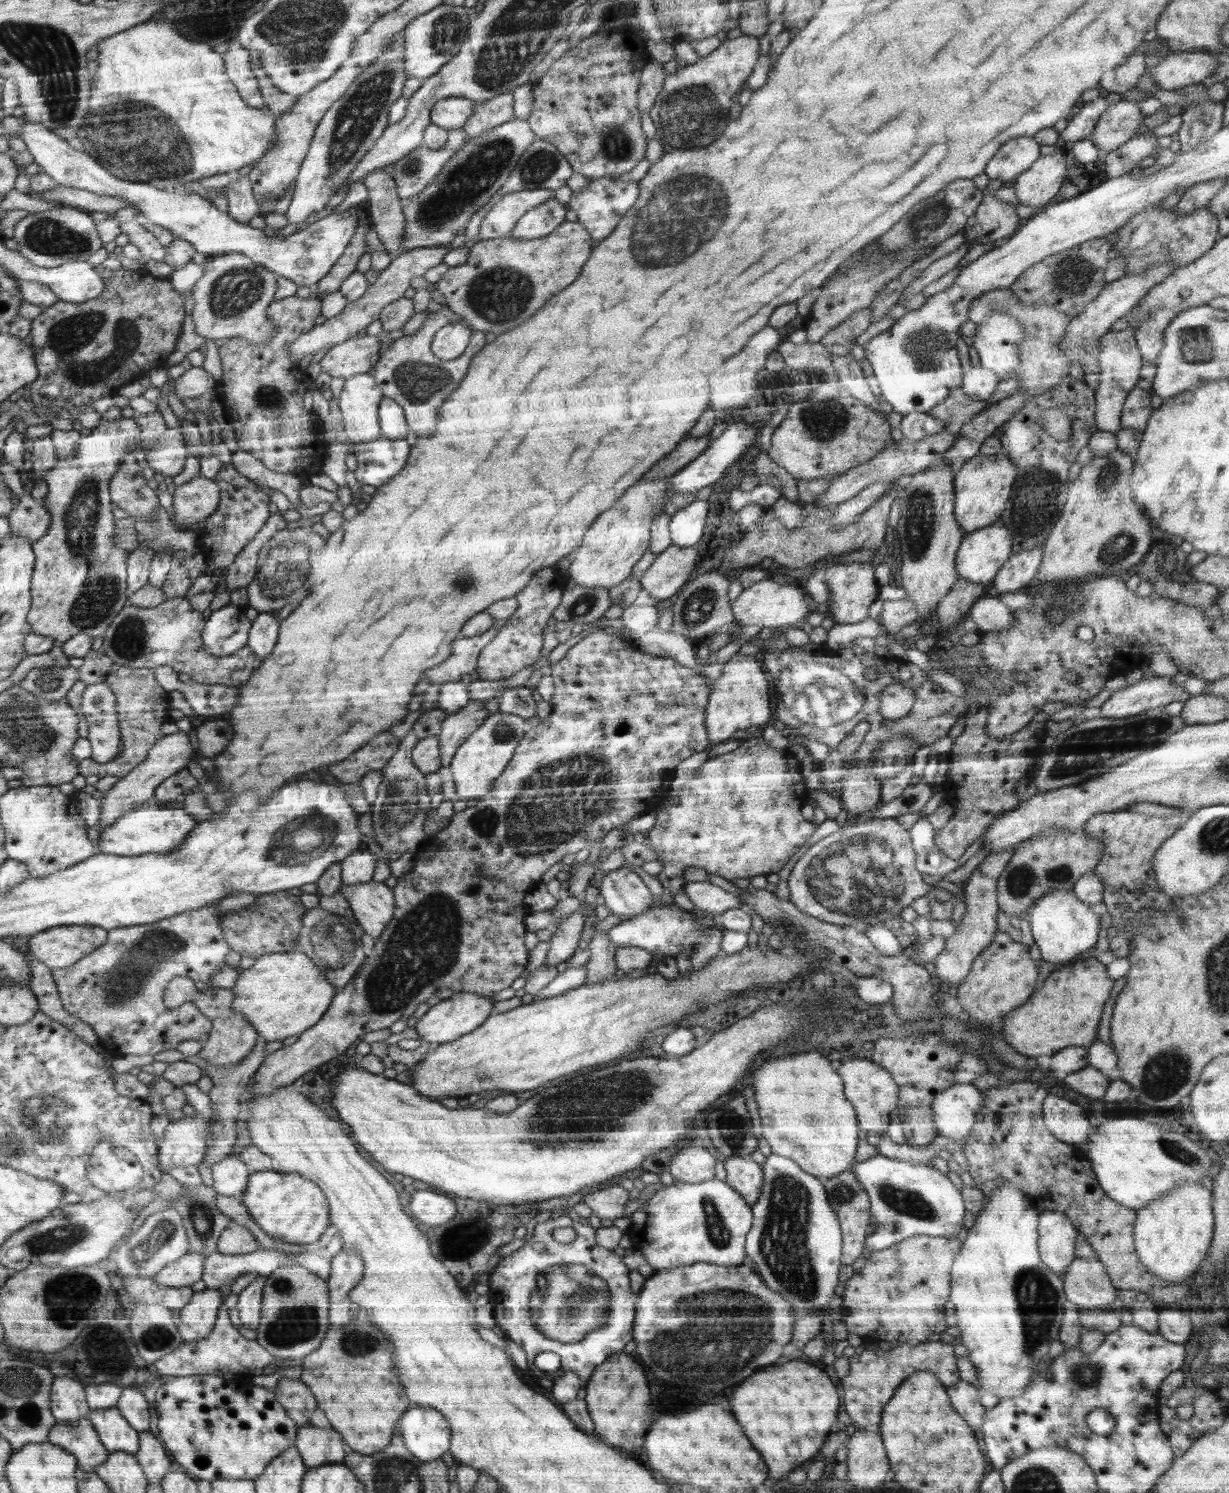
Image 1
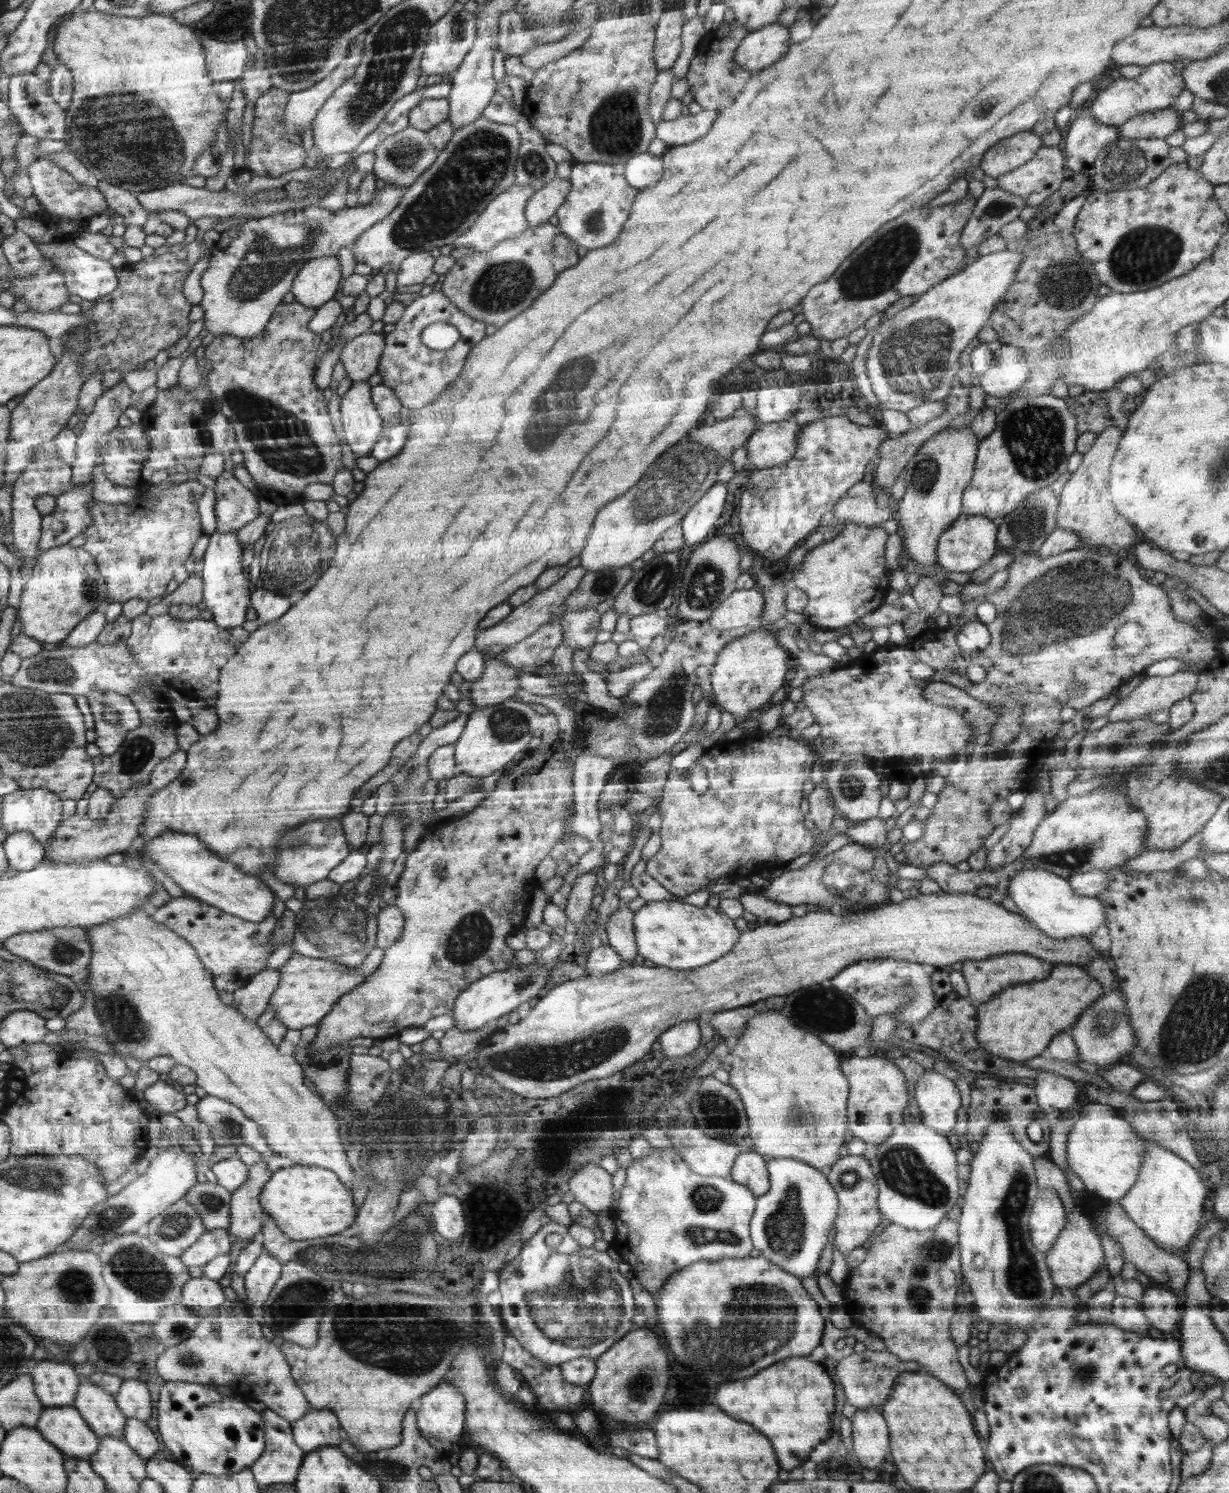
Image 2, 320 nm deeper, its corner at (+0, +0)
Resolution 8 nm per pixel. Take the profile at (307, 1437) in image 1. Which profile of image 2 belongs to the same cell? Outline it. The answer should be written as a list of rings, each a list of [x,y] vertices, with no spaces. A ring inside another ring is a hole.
[[[328,1410],[307,1412],[302,1418],[290,1423],[292,1439],[306,1454],[320,1447],[340,1444],[340,1424]]]

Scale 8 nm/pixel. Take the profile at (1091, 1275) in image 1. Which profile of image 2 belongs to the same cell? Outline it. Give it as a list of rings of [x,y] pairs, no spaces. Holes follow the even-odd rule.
[[[1075,1206],[1069,1212],[1066,1226],[1060,1232],[1060,1236],[1052,1245],[1052,1248],[1045,1253],[1045,1261],[1048,1265],[1051,1281],[1056,1287],[1068,1287],[1074,1290],[1079,1284],[1088,1280],[1105,1261],[1100,1237],[1094,1232],[1092,1222],[1086,1218],[1080,1206]]]

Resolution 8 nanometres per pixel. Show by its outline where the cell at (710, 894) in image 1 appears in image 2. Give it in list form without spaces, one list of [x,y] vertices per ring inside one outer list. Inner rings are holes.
[[[752,889],[744,892],[739,901],[744,910],[757,917],[775,920],[777,923],[790,920],[793,917],[792,907],[789,904],[774,902]]]

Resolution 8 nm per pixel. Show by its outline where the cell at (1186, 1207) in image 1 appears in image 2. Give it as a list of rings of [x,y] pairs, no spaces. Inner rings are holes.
[[[1142,1137],[1146,1154],[1138,1171],[1136,1182],[1119,1200],[1130,1220],[1156,1244],[1175,1246],[1186,1250],[1201,1230],[1200,1221],[1206,1200],[1206,1186],[1198,1170],[1176,1154]]]

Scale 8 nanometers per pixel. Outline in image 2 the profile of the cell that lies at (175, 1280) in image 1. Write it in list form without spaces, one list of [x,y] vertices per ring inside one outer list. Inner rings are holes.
[[[216,1228],[204,1233],[180,1257],[188,1269],[192,1266],[204,1266],[216,1256],[229,1253],[230,1246],[232,1246],[232,1240],[228,1236],[227,1229]]]

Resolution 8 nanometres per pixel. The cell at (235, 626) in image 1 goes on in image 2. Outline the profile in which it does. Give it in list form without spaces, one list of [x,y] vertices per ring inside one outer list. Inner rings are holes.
[[[216,531],[209,536],[209,545],[201,559],[203,580],[203,601],[206,609],[213,615],[216,626],[222,630],[232,630],[242,627],[246,622],[246,610],[250,606],[250,590],[248,590],[248,574],[242,564],[242,548],[237,537],[237,531],[219,533]]]

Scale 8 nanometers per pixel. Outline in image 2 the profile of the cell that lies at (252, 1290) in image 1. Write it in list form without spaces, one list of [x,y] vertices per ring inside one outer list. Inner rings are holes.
[[[263,1251],[245,1274],[245,1288],[248,1303],[261,1305],[282,1278],[283,1264],[274,1255]]]

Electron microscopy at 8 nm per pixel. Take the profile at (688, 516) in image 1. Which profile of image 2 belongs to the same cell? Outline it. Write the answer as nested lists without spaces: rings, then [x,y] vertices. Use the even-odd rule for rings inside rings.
[[[714,483],[712,488],[692,506],[679,525],[683,530],[685,546],[703,542],[722,514],[727,499],[727,486]]]

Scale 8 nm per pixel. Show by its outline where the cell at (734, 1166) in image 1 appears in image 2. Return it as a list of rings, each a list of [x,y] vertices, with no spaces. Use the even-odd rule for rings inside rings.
[[[746,1149],[736,1158],[730,1177],[738,1184],[744,1184],[757,1197],[769,1189],[769,1172],[764,1158],[755,1151]]]

